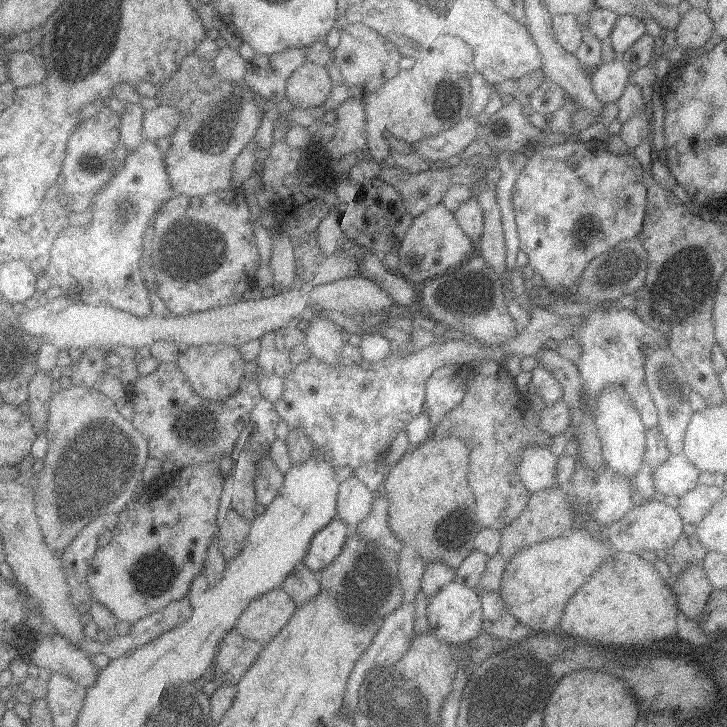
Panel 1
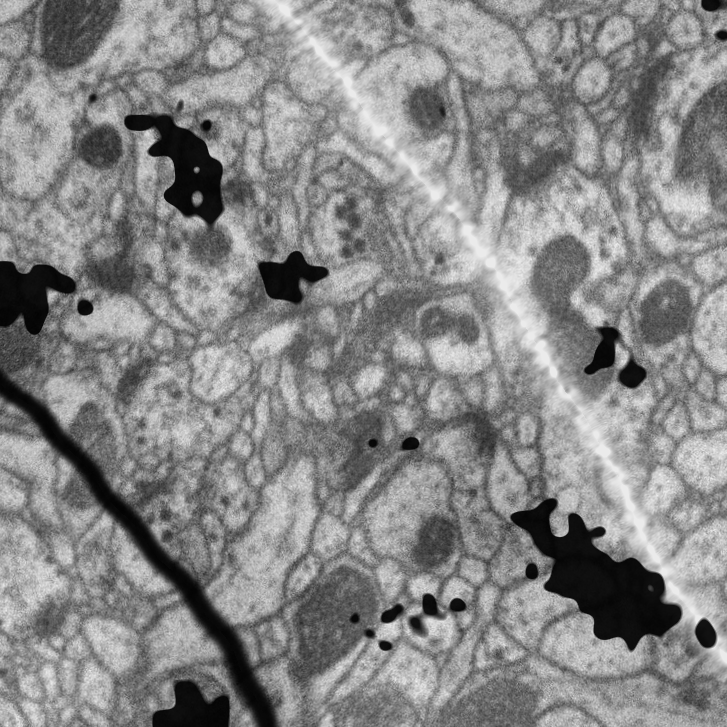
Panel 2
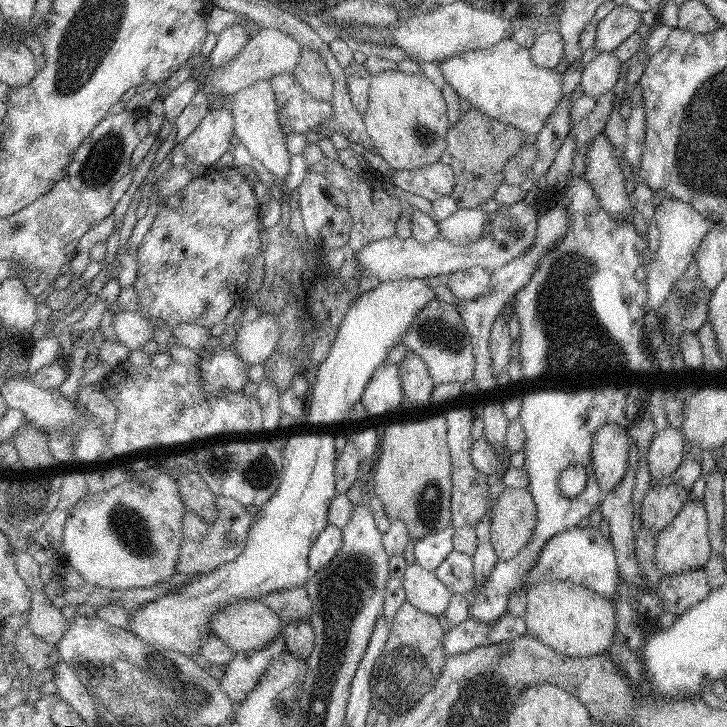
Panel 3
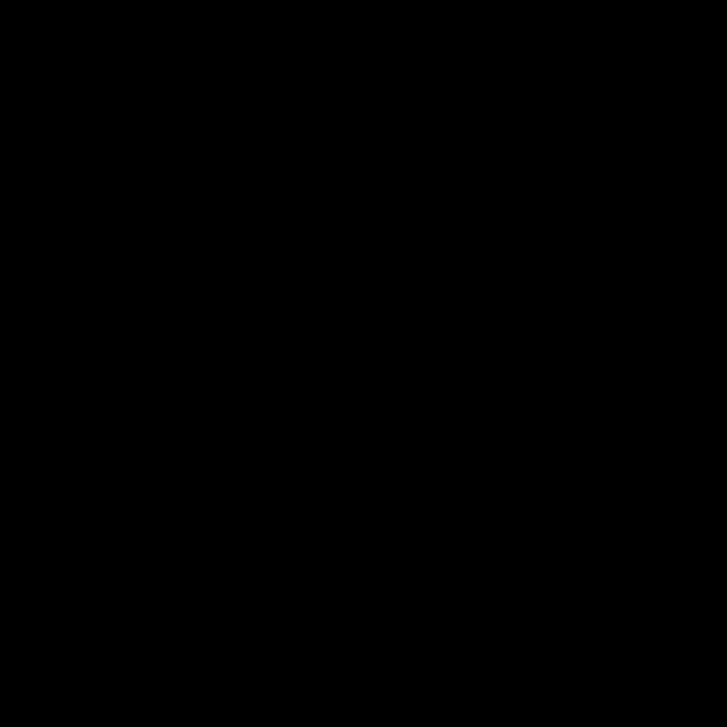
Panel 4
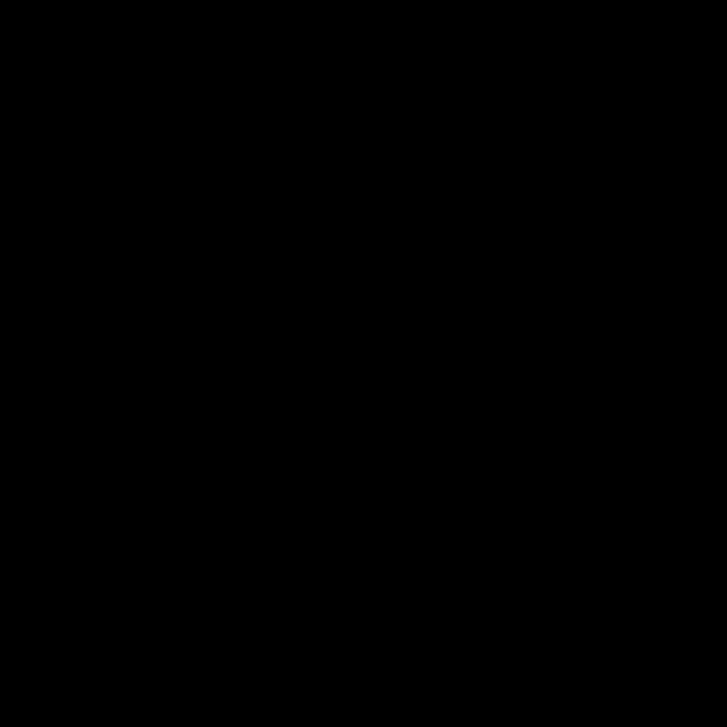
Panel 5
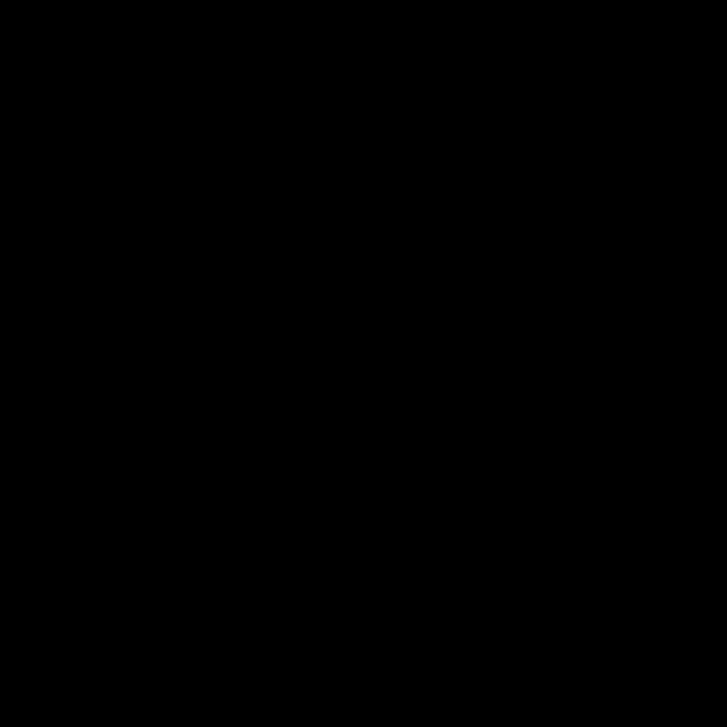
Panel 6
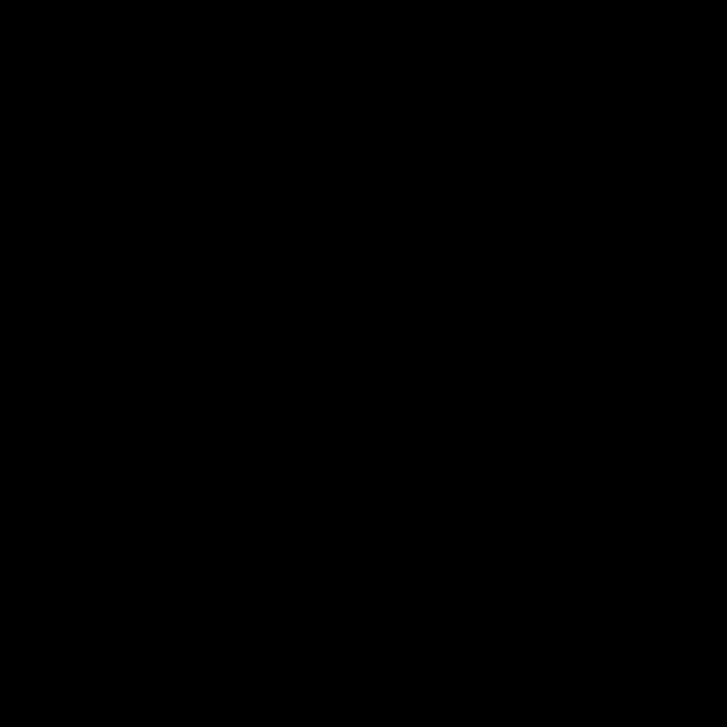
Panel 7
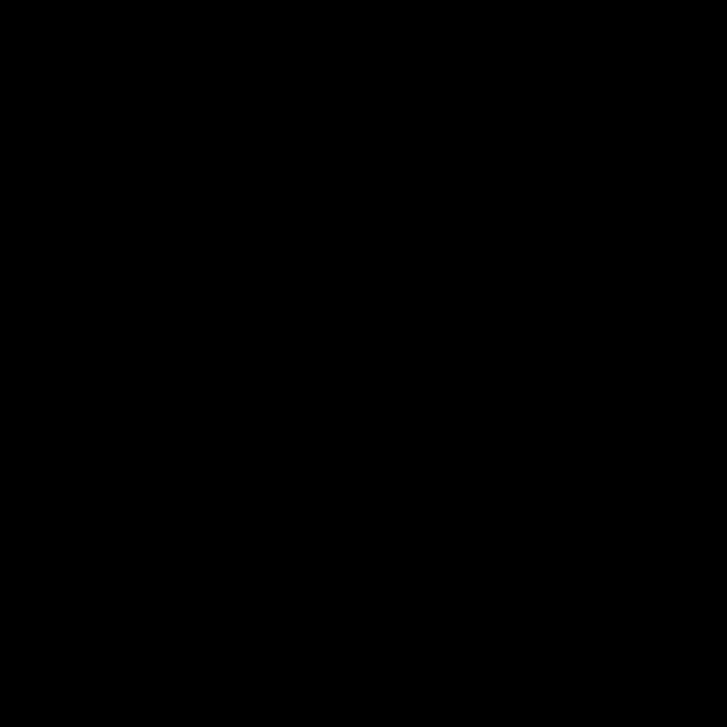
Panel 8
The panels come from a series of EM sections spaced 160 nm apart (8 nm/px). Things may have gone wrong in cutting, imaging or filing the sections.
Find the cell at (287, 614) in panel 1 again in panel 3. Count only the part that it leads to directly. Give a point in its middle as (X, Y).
(250, 627)

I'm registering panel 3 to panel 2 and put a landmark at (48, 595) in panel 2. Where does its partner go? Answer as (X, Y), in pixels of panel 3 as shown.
(9, 582)

